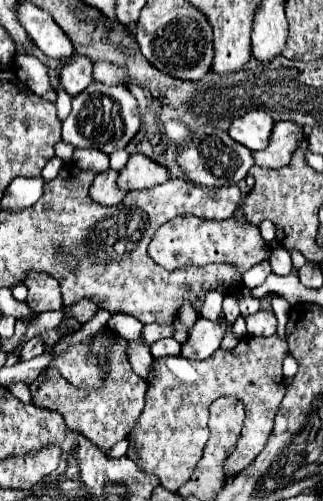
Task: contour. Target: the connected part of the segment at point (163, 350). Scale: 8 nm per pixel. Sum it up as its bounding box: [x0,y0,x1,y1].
[151,338,181,358]

